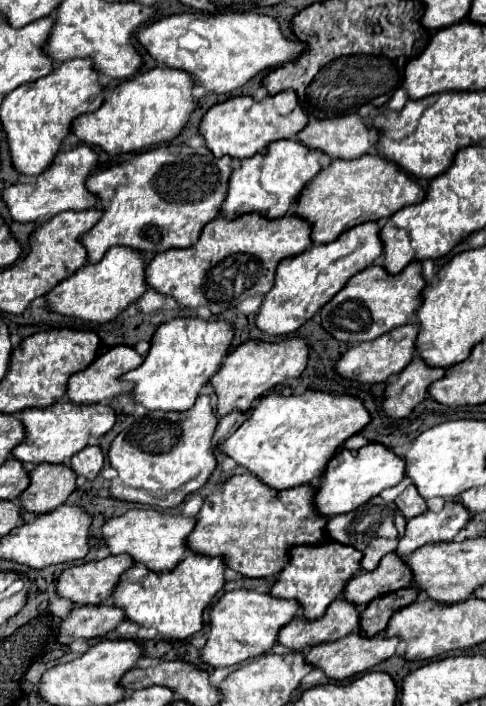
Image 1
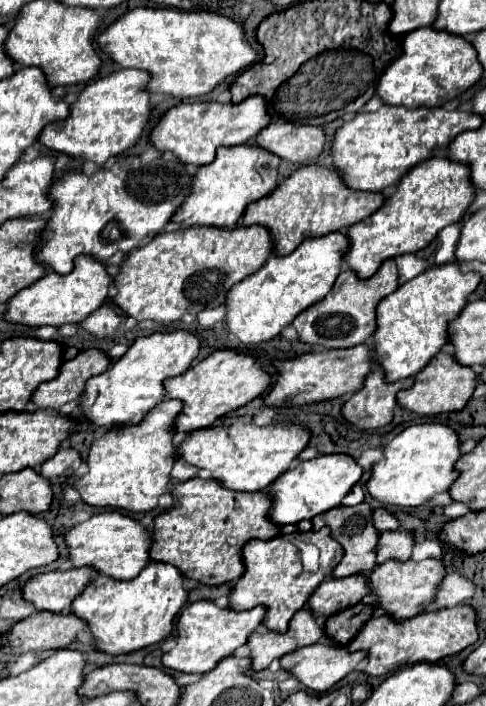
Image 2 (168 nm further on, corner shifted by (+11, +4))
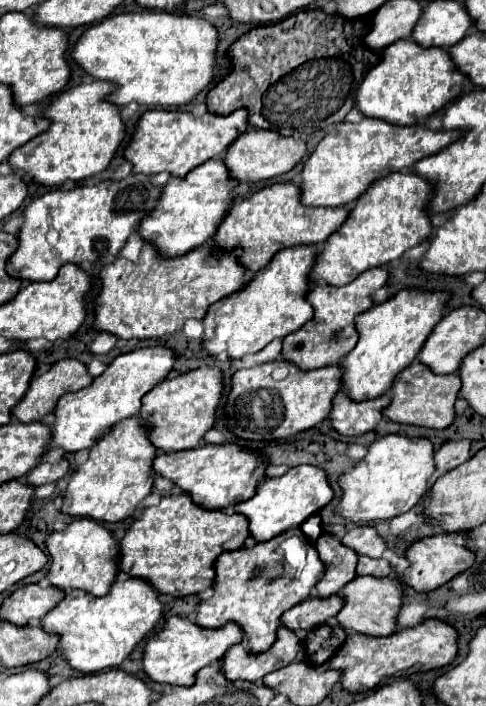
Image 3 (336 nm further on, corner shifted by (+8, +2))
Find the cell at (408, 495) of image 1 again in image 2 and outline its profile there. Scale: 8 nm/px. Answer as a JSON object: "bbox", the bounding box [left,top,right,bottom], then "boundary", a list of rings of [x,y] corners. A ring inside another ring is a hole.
{"bbox":[373,508,399,532],"boundary":[[[379,508],[373,512],[373,526],[377,528],[377,532],[387,532],[387,530],[397,530],[399,522],[391,512],[387,512],[385,508]]]}

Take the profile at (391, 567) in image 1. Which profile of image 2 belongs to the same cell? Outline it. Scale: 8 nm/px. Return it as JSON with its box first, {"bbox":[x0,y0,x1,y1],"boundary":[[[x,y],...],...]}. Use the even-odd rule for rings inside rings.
{"bbox":[307,574,369,618],"boundary":[[[355,574],[349,578],[327,578],[309,598],[307,608],[317,618],[327,618],[343,608],[351,608],[369,596],[367,578],[363,574]]]}

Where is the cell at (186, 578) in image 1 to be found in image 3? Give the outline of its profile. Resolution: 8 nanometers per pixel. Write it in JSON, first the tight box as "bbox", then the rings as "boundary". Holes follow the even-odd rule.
{"bbox":[40,574,166,674],"boundary":[[[120,574],[118,582],[114,582],[112,590],[102,598],[84,594],[84,590],[68,590],[66,598],[50,614],[46,614],[40,624],[46,632],[50,630],[50,634],[62,636],[60,648],[72,668],[92,674],[92,672],[102,672],[106,668],[120,666],[122,660],[156,628],[158,620],[164,616],[164,608],[166,608],[166,602],[162,602],[162,594],[154,586],[148,586],[148,582],[144,582],[144,578]]]}

